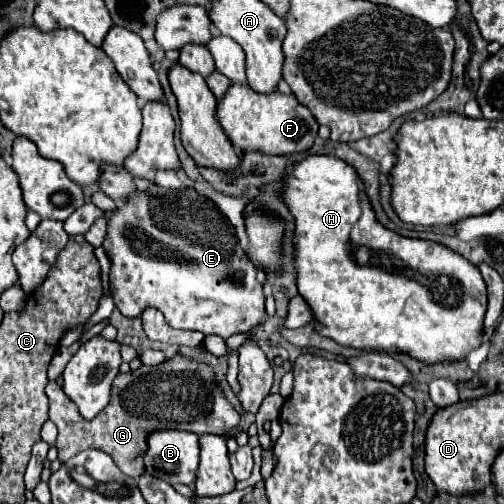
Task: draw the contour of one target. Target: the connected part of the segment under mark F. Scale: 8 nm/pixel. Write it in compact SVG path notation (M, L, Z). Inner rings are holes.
M231 84L219 98L217 120L237 150L259 150L265 154L293 154L305 152L313 144L319 128L315 116L293 94L257 94L247 84Z

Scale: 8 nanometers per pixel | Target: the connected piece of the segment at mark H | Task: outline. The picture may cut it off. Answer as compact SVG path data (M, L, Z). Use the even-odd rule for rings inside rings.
M315 154L307 156L301 162L295 162L285 168L283 174L283 188L281 188L281 200L287 204L295 230L293 230L293 246L295 246L295 274L297 274L297 290L303 296L303 300L309 304L313 316L315 316L315 330L325 336L335 340L341 346L351 346L351 348L373 348L373 350L393 350L393 352L405 352L417 360L423 360L427 364L441 362L441 360L463 360L471 350L479 348L483 342L483 316L485 316L485 306L487 306L487 290L485 290L485 280L481 278L481 272L477 266L473 266L469 260L459 256L453 250L447 250L445 246L429 240L413 240L399 236L385 226L381 226L375 220L375 214L371 210L371 204L367 196L363 194L363 182L357 176L357 172L343 162L341 158L333 154ZM383 258L389 260L389 264L383 262Z

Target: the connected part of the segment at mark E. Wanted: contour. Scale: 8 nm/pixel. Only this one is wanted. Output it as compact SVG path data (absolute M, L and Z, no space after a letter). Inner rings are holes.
M149 184L145 192L131 194L121 208L109 214L103 248L111 260L111 298L117 310L127 318L141 316L145 308L157 308L163 312L165 322L171 328L197 330L205 336L215 334L223 340L233 334L247 334L261 324L261 316L265 314L265 296L263 286L257 280L257 268L239 246L235 228L227 216L191 186L165 190Z

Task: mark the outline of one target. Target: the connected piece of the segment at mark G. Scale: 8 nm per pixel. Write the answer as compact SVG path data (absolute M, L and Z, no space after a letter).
M179 354L159 366L141 366L135 372L117 374L113 380L113 396L109 406L105 406L105 410L89 422L81 418L77 406L67 398L57 382L49 380L45 394L49 398L49 418L59 430L55 446L61 462L67 462L81 450L97 448L109 454L121 472L131 478L139 478L145 472L143 454L147 452L147 434L151 430L173 428L193 432L197 436L227 436L239 424L239 414L215 386L211 368Z

